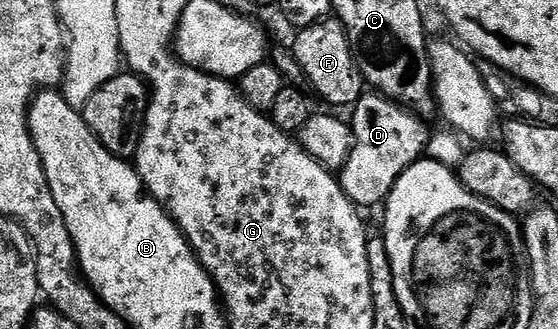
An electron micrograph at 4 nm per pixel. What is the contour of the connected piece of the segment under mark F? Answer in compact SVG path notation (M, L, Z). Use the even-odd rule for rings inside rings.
M327 17L311 27L301 28L297 34L292 54L300 65L303 80L307 84L310 82L309 90L314 90L324 102L331 103L334 107L353 108L364 94L364 80L352 57L350 42L341 23L337 18Z

